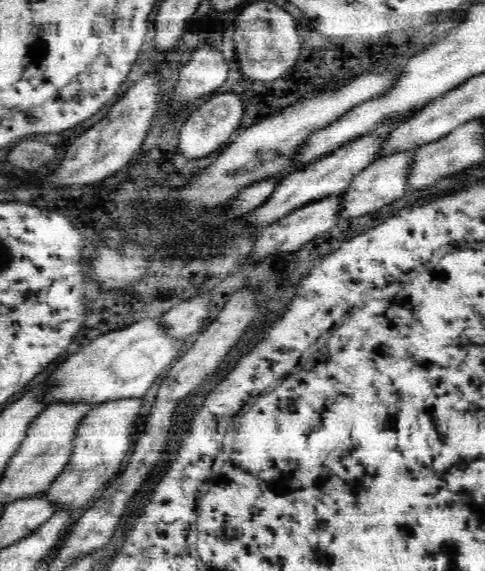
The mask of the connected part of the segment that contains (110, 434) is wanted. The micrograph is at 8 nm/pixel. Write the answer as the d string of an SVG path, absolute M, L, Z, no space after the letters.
M122 398L96 405L81 420L73 449L64 470L50 485L45 495L57 508L74 511L86 506L92 498L106 489L112 480L123 470L122 459L134 444L134 423L142 408L141 398Z

